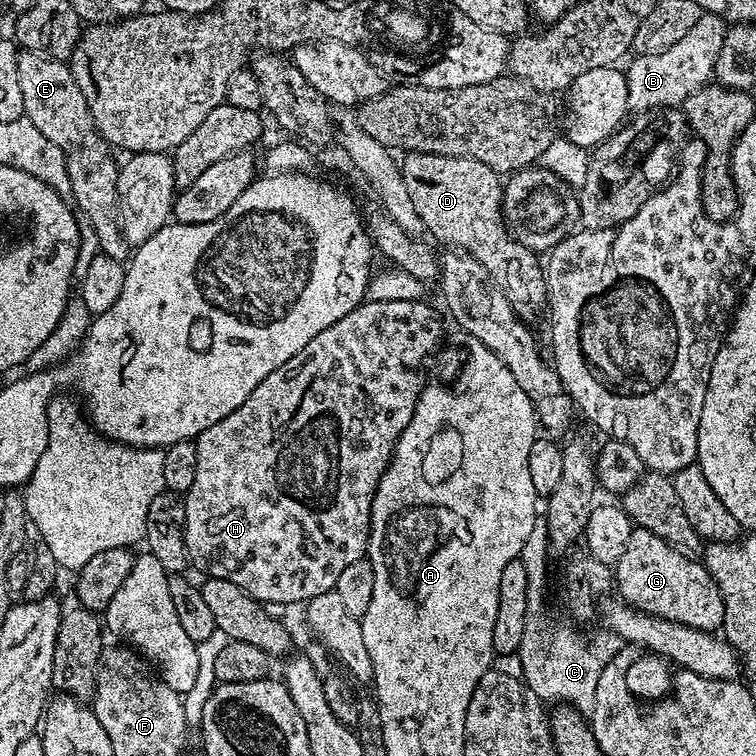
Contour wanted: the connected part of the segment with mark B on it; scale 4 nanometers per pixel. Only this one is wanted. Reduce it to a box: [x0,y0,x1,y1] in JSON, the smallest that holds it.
[626,14,729,114]

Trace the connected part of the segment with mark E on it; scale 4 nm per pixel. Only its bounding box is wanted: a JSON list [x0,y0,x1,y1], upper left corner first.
[18,52,93,148]

